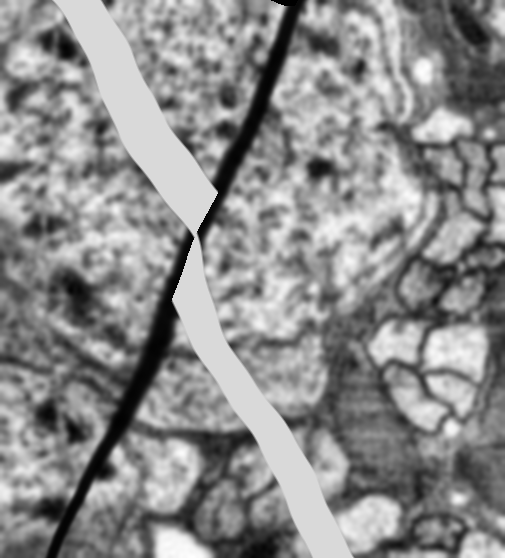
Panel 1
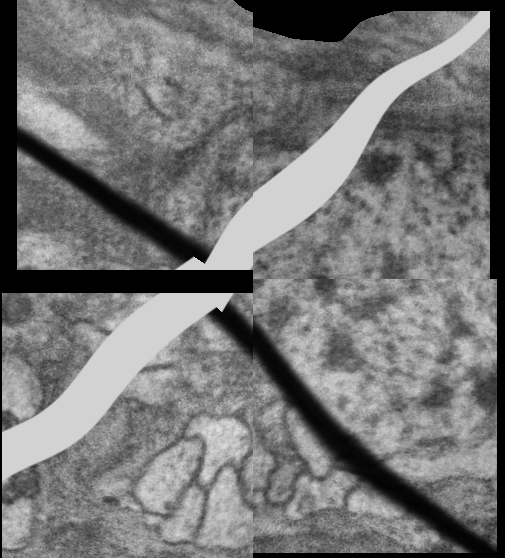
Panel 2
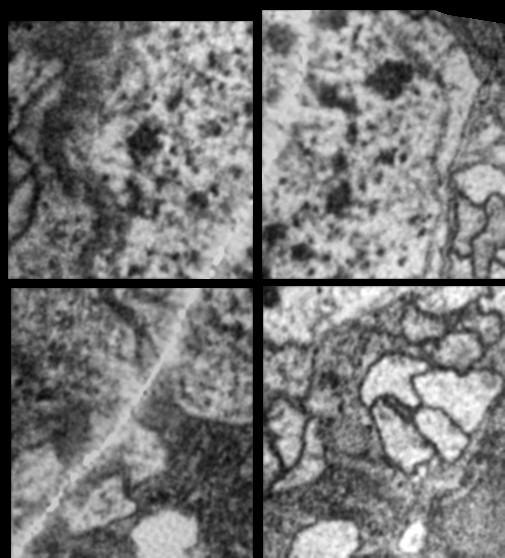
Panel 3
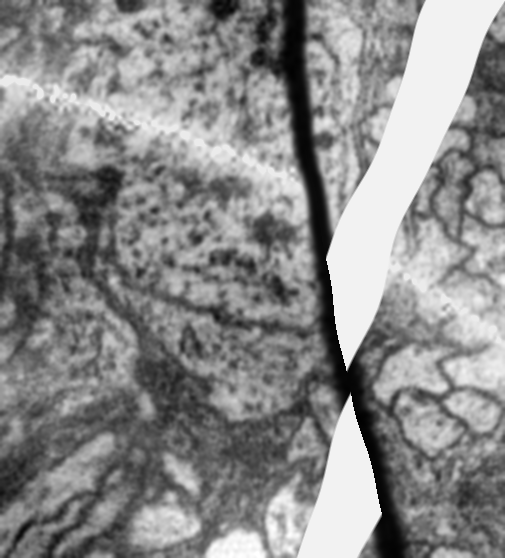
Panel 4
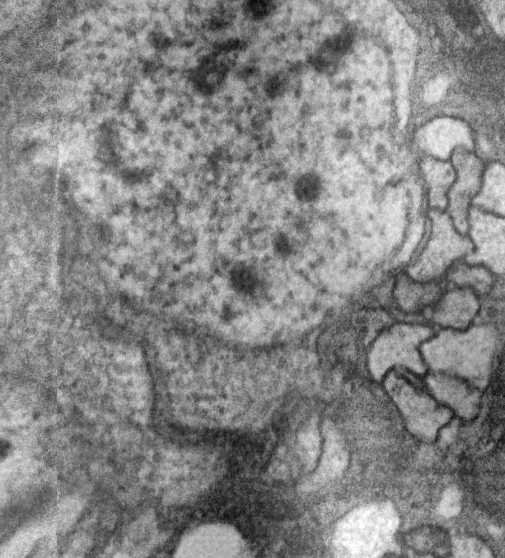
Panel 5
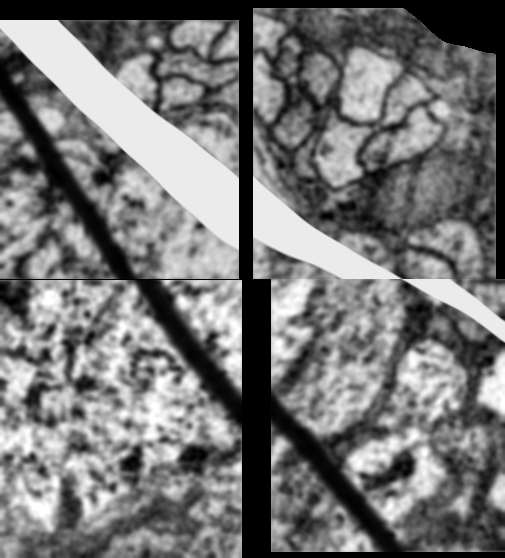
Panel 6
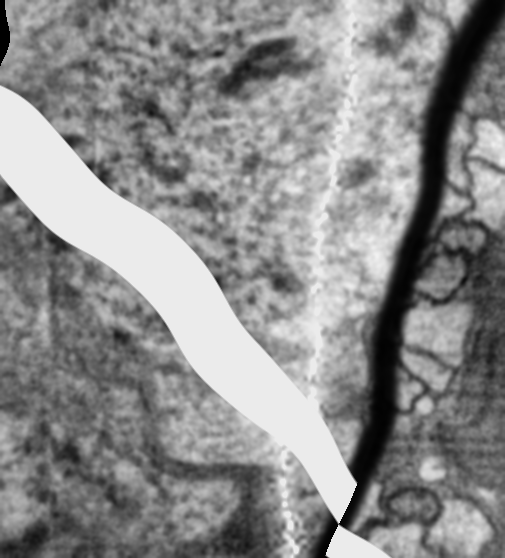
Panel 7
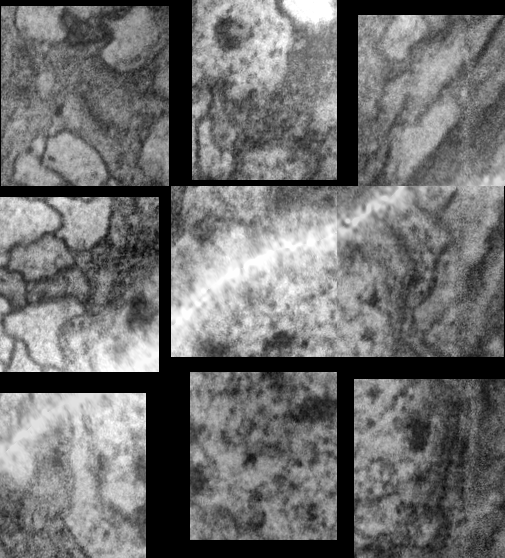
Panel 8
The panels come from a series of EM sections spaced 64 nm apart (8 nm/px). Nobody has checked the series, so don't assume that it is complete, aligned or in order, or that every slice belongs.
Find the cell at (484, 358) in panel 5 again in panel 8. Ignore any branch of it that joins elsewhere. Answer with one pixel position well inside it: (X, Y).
(11, 219)

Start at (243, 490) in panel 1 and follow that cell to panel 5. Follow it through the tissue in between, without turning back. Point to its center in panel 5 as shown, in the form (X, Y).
(304, 442)

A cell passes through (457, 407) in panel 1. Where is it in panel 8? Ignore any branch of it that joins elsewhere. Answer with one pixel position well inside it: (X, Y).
(28, 173)

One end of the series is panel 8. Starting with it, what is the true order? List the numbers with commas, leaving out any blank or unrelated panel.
8, 2, 4, 3, 5, 7, 6, 1

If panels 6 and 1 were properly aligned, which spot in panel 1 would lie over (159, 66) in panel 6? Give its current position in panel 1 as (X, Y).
(468, 140)

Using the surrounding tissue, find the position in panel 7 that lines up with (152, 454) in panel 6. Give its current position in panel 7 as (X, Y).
(68, 261)

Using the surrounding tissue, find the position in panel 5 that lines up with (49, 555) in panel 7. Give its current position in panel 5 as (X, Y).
(55, 519)

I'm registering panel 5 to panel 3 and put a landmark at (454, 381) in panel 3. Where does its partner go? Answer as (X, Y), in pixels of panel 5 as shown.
(458, 339)

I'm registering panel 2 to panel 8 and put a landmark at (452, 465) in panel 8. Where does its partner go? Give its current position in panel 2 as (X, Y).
(411, 124)

